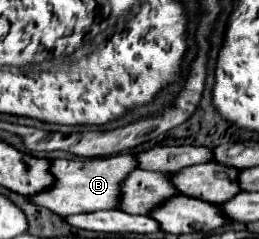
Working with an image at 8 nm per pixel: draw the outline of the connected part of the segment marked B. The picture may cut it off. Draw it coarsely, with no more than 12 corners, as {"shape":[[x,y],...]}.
{"shape":[[136,154],[54,160],[32,202],[60,216],[120,206]]}

